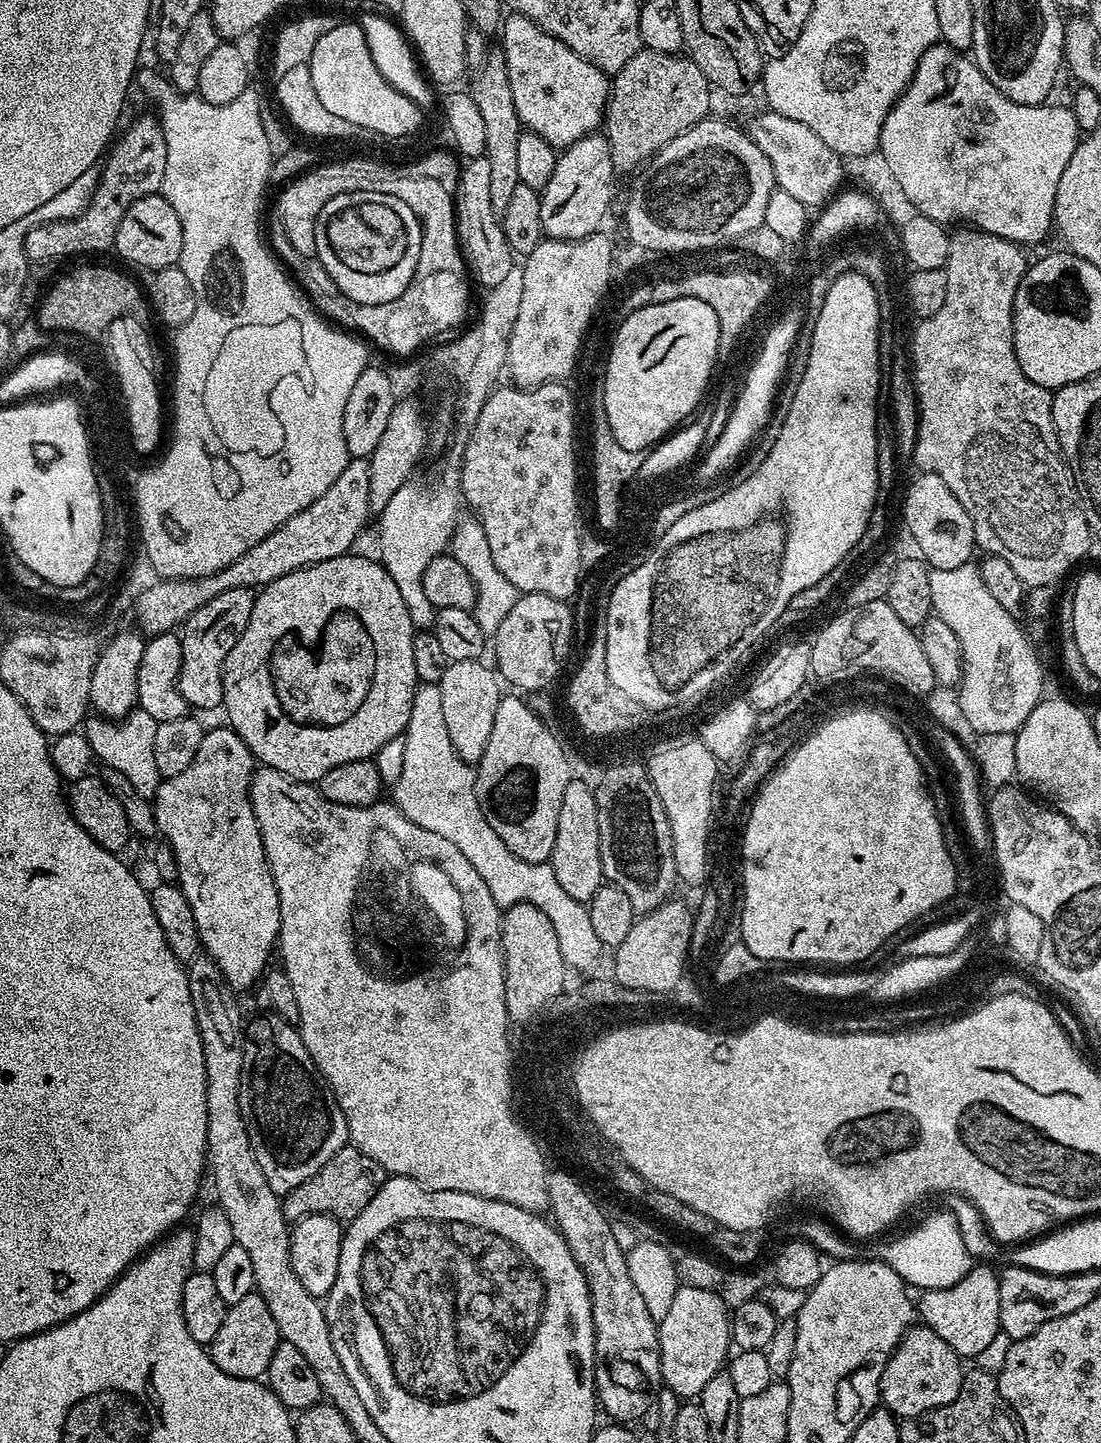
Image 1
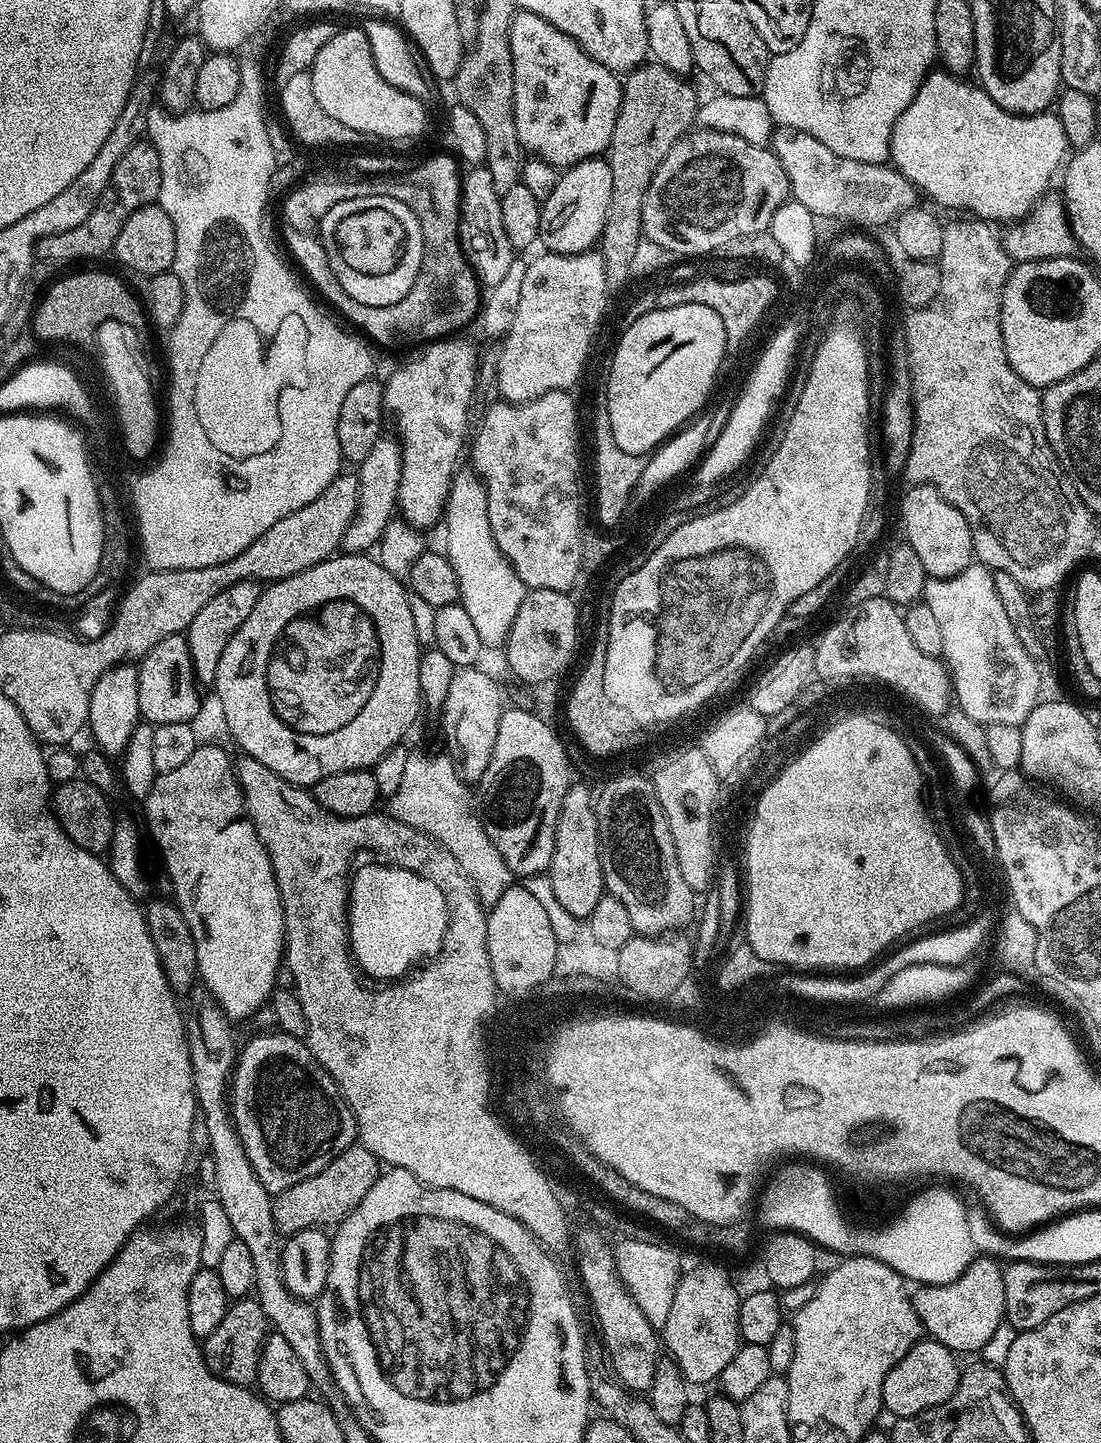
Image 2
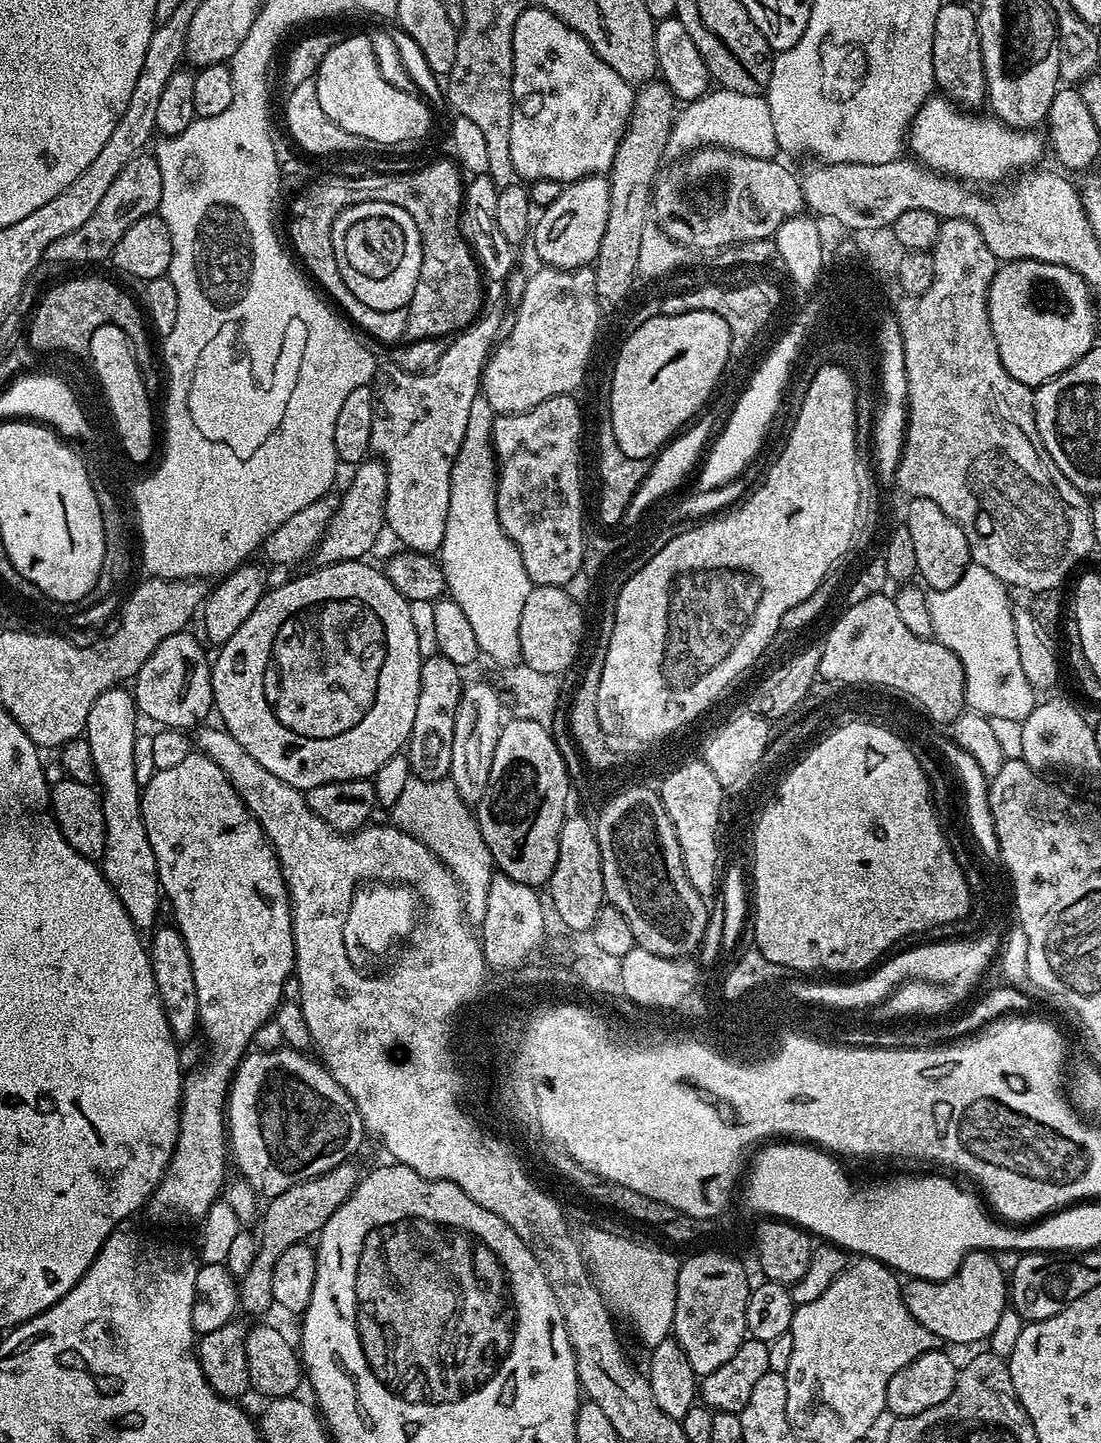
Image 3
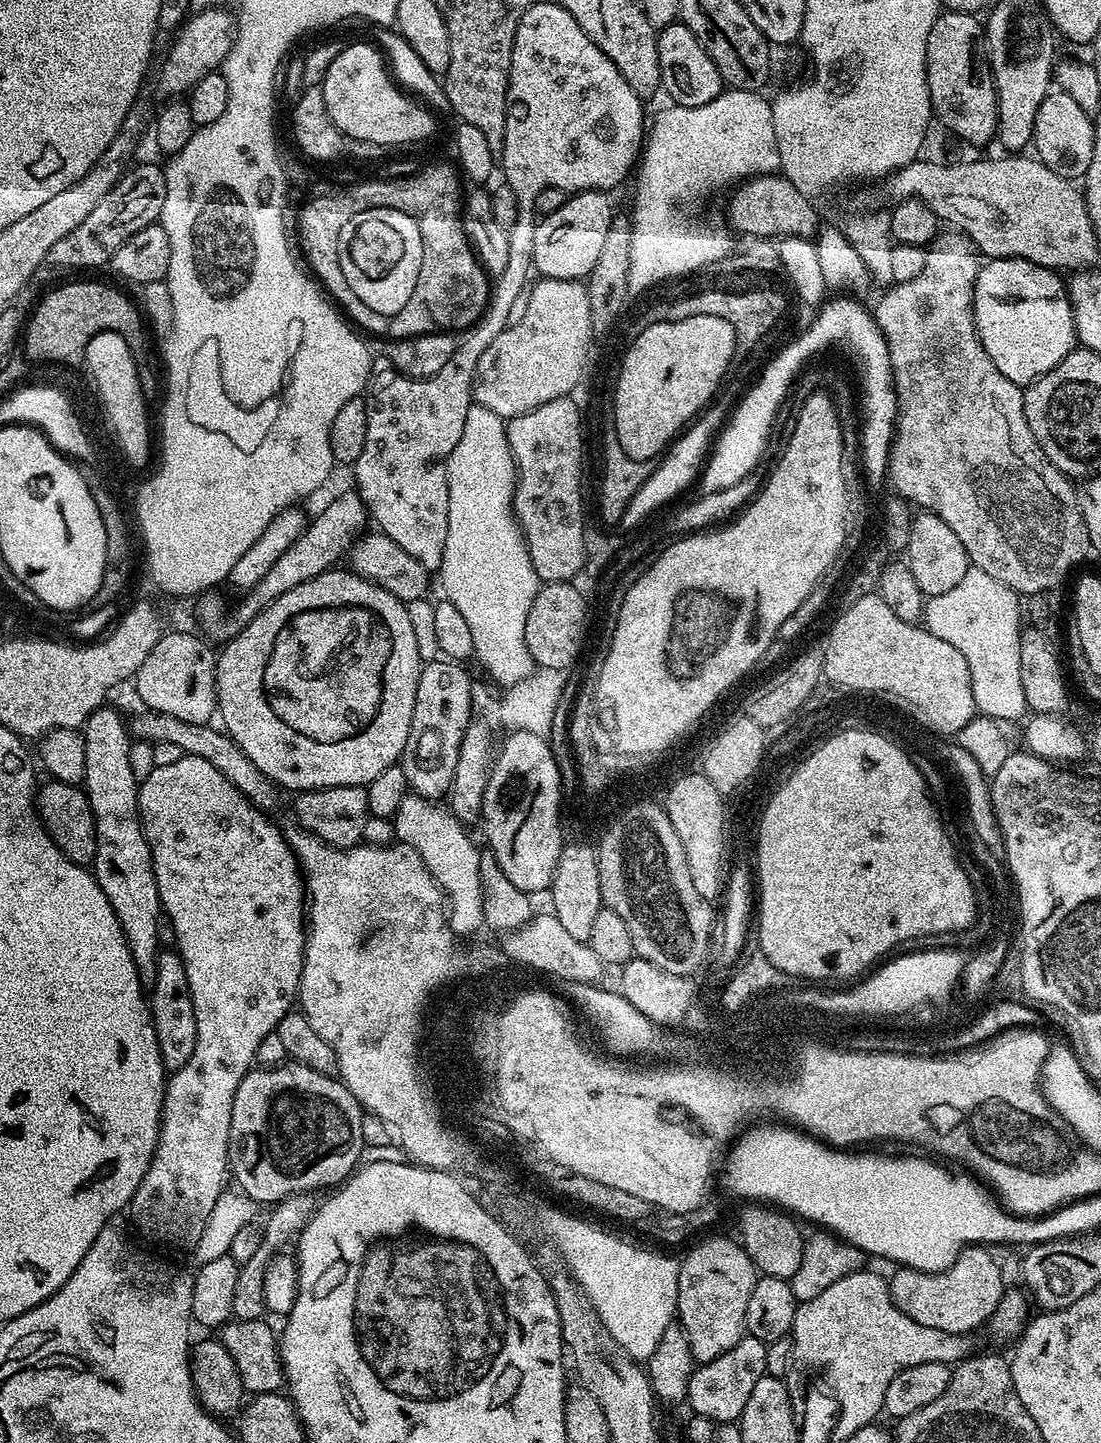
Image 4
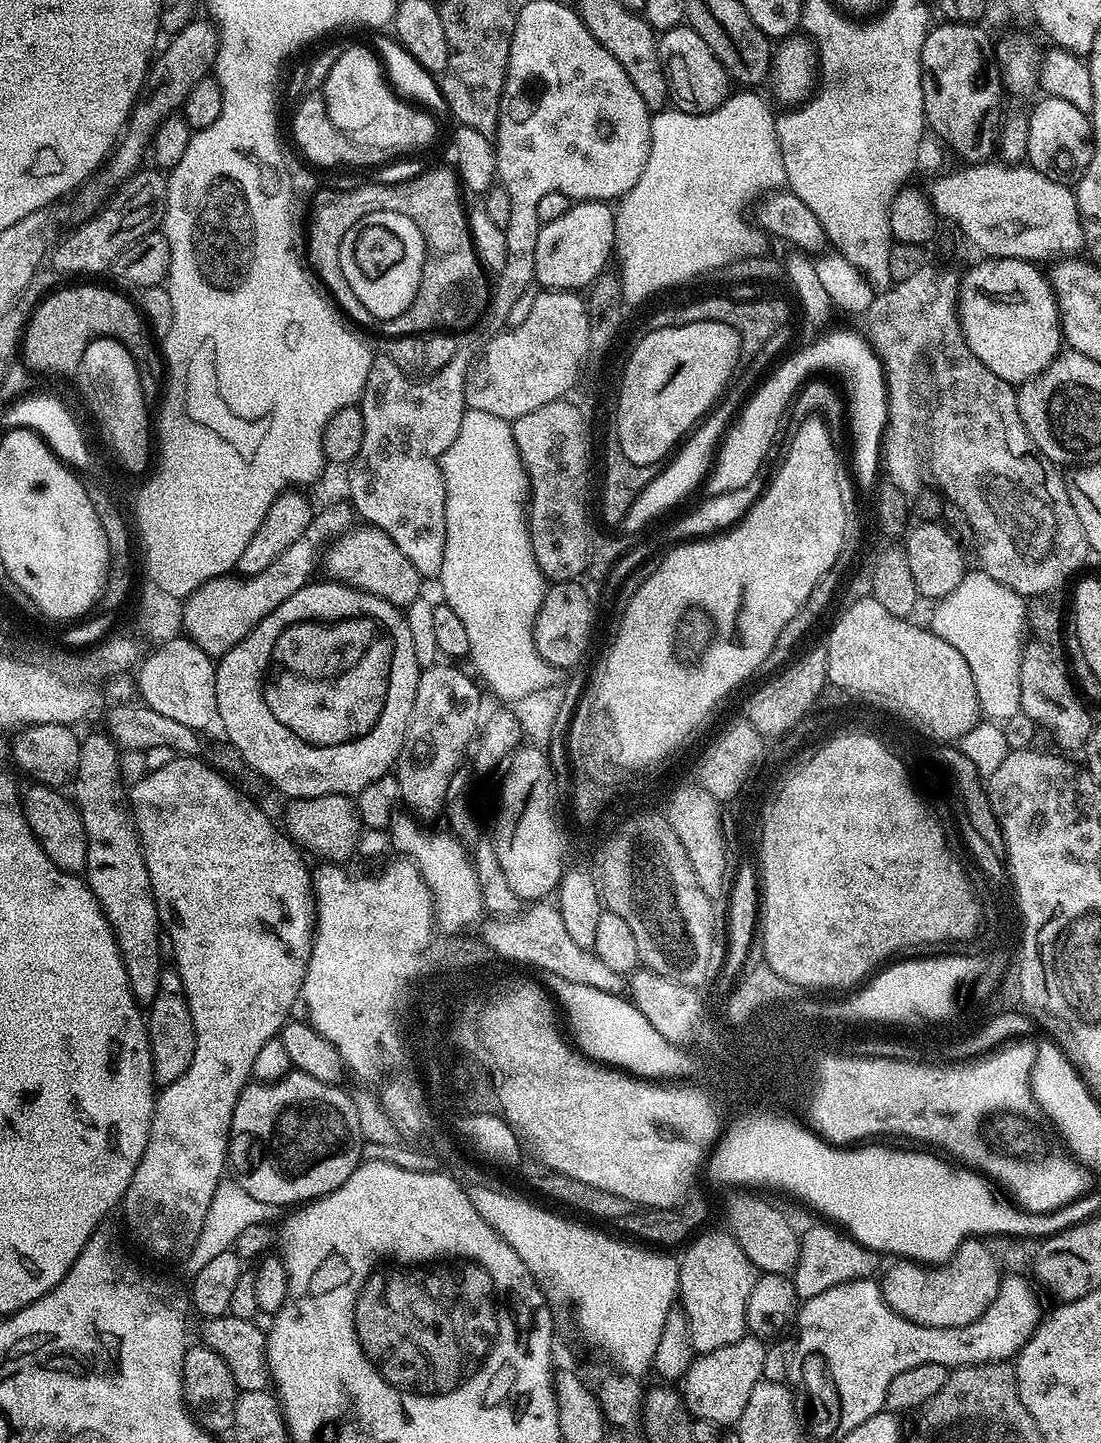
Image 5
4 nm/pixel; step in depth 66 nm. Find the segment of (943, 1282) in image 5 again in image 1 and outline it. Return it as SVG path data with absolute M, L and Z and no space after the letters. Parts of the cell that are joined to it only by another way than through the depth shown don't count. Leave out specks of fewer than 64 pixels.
M977 1263L961 1280L954 1282L945 1288L930 1288L921 1291L918 1296L918 1316L922 1319L923 1327L934 1330L934 1334L938 1334L938 1338L942 1338L942 1342L946 1342L946 1346L950 1346L950 1350L954 1350L961 1358L975 1358L982 1350L985 1349L994 1336L1000 1330L1000 1315L998 1314L998 1286L1000 1278L997 1269L989 1266L987 1263Z

